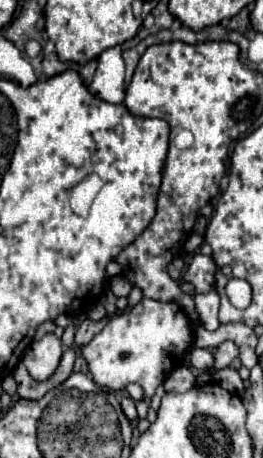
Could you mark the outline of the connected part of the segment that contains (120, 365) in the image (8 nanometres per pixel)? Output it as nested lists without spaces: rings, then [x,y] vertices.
[[[142,299],[130,313],[120,313],[82,347],[82,357],[88,363],[88,371],[96,385],[122,391],[126,385],[136,383],[144,389],[146,397],[152,397],[156,387],[178,367],[184,365],[184,353],[190,349],[192,329],[186,313],[176,303],[162,303],[154,299]]]

